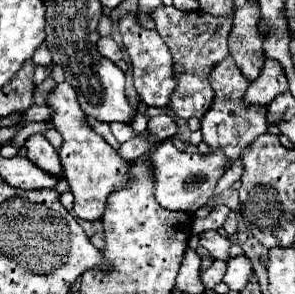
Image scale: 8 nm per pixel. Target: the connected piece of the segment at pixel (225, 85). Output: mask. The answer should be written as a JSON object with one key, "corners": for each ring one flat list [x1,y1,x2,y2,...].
{"corners":[[225,57,221,63,217,63,211,71,209,77,213,89,215,89,215,101,211,105,211,109,205,113,205,117,201,119,201,133,203,133,203,141,209,145,209,149,221,149,227,157,225,169,229,169,229,165,241,155,241,151,255,141,259,135,267,133,267,121,265,121,265,109,263,107,249,107,245,109,243,105,243,93,249,87,249,81,241,75,241,71,237,69,233,57]]}

